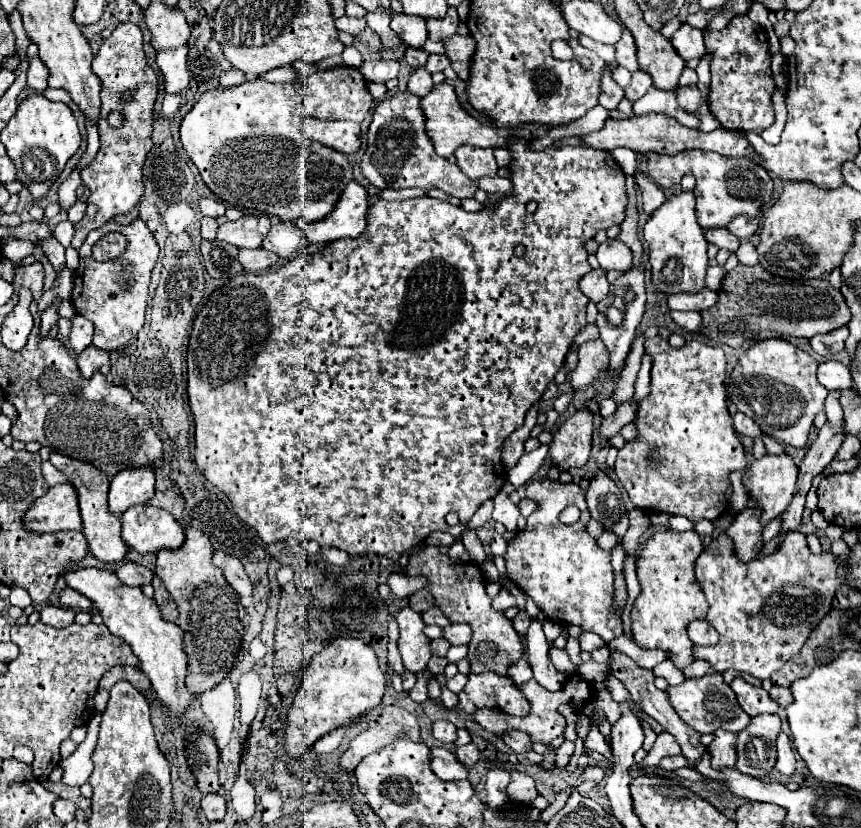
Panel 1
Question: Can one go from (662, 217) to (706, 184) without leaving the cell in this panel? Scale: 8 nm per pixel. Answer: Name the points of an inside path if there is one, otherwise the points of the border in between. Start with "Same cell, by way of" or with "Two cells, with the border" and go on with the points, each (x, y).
Two cells, with the border (693, 192), (696, 200), (696, 219), (697, 222), (701, 225), (701, 228), (704, 228), (704, 231)

